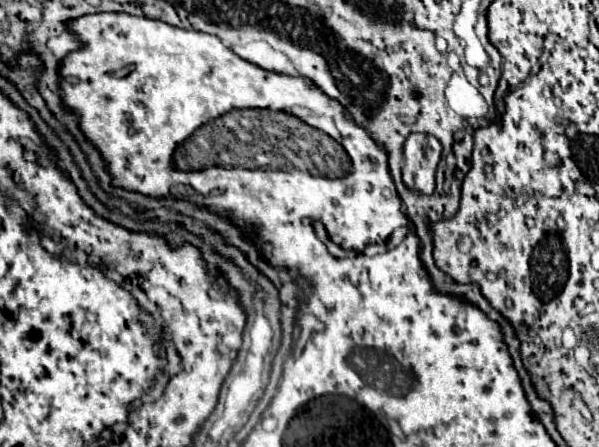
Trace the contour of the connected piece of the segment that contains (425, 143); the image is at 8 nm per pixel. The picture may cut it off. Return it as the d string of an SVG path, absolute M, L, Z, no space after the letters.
M411 133L405 142L403 182L413 190L430 195L435 189L435 173L443 147L429 134Z

